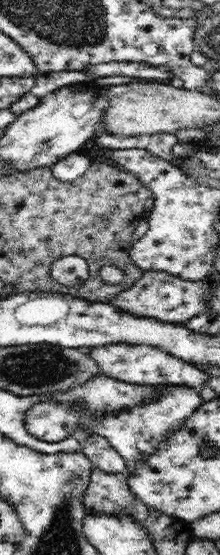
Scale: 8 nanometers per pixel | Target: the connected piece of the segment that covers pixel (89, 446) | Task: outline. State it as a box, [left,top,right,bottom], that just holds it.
[81,436,127,474]

